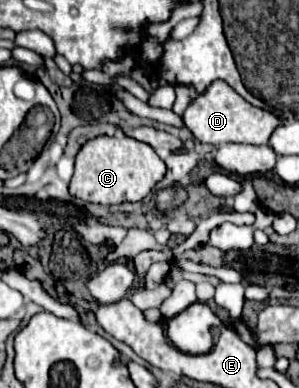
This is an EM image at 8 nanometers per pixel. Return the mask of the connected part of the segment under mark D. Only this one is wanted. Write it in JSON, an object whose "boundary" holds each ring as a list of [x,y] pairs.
{"boundary":[[[213,82],[207,94],[197,96],[195,102],[183,114],[185,128],[203,144],[223,144],[223,142],[243,142],[243,144],[267,144],[271,132],[279,124],[277,116],[251,106],[247,100],[239,98],[231,86],[225,82]]]}

